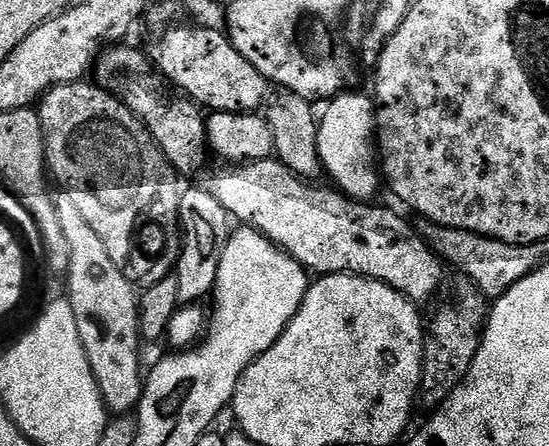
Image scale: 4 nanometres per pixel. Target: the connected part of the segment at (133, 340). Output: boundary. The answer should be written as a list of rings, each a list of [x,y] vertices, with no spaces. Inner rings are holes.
[[[61,194],[56,197],[59,222],[69,247],[69,293],[67,299],[75,314],[75,326],[79,330],[79,342],[87,354],[87,362],[93,371],[95,382],[105,399],[106,409],[113,414],[129,414],[141,402],[143,368],[137,355],[143,347],[138,312],[138,289],[111,262],[103,238],[91,230],[83,214],[71,198]]]

